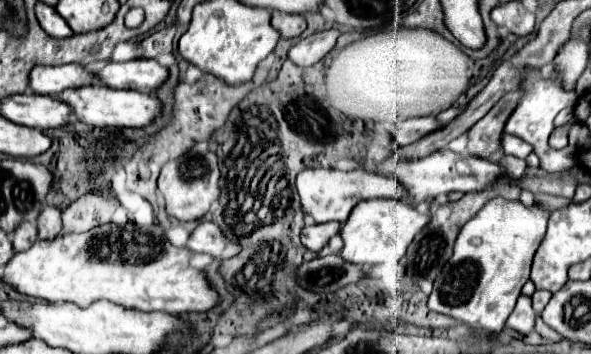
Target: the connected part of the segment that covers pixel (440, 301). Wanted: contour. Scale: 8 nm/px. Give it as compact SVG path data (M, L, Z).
M494 197L460 231L454 253L442 267L428 297L428 309L452 315L474 331L500 333L516 299L530 277L530 265L546 233L550 213L540 207L524 207L520 201Z

